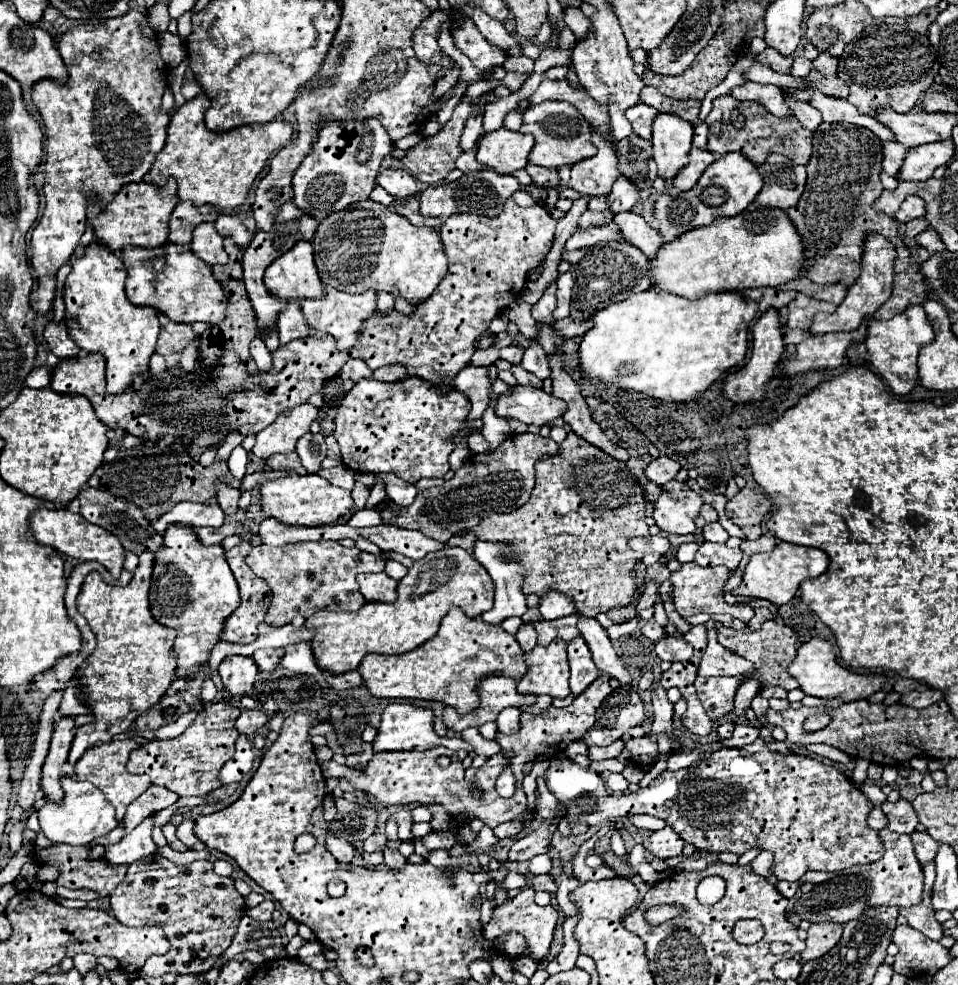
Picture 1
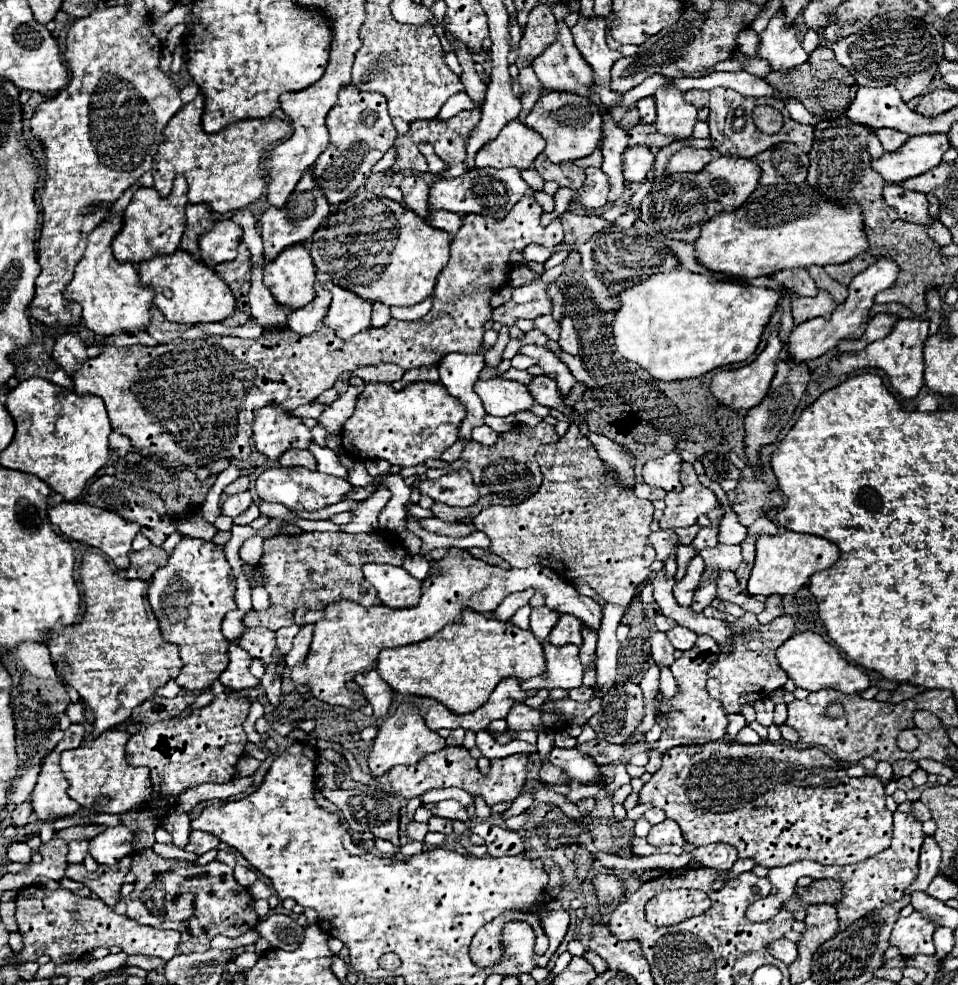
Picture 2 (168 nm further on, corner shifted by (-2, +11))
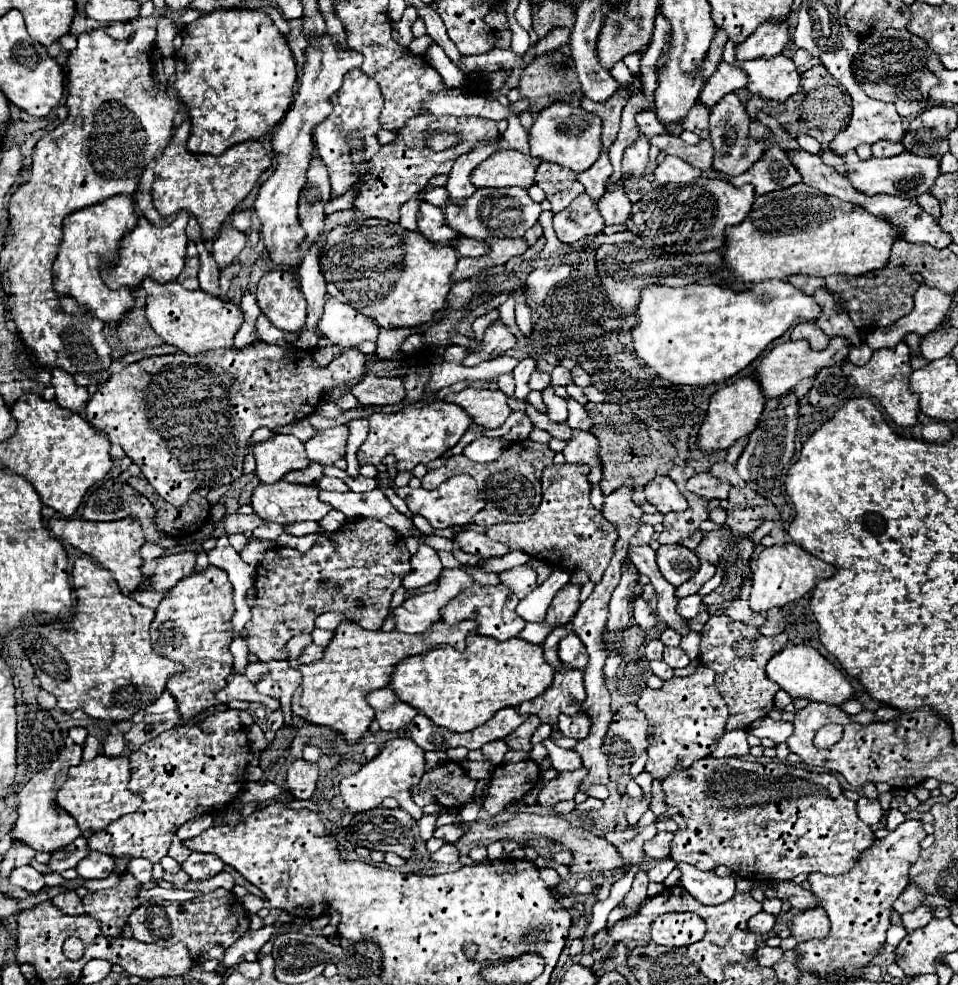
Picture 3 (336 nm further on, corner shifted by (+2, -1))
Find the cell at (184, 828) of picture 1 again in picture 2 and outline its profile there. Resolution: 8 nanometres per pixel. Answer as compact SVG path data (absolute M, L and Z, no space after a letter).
M192 830L192 832L190 832L190 842L188 842L186 850L196 852L196 854L204 854L204 852L208 852L208 850L212 850L212 848L218 848L218 844L220 844L220 840L218 840L216 836L212 836L212 834L208 834L208 832Z

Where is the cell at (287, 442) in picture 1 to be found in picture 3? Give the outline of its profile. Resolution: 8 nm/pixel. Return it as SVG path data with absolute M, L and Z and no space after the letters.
M276 434L266 442L256 444L254 456L258 462L256 474L266 484L274 484L282 480L284 474L292 470L304 470L310 464L304 450L304 442L284 434Z

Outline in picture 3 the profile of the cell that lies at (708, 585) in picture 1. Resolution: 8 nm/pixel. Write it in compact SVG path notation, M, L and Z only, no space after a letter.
M742 598L734 600L734 602L728 606L726 614L728 614L730 618L738 620L738 622L744 622L744 624L754 624L754 620L756 620L756 616L758 616L756 612L752 612L752 610L750 610L748 602L746 602L746 600L742 600Z

